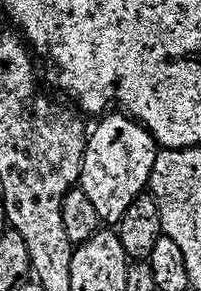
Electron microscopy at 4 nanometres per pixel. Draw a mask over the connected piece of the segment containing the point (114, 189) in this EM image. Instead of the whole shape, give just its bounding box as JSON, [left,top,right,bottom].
[79,112,159,223]

